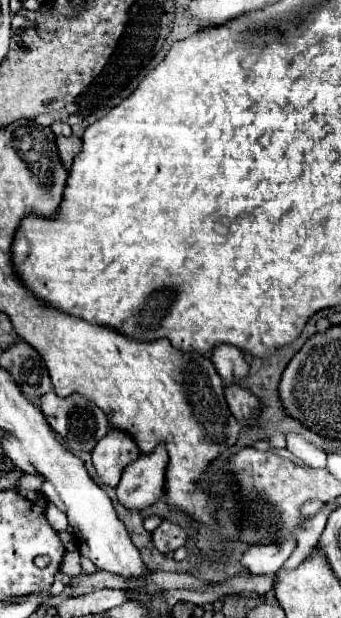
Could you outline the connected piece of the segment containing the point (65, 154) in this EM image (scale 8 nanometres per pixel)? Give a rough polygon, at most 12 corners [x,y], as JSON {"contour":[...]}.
{"contour":[[56,137],[58,151],[64,167],[70,169],[82,139],[80,137]]}

